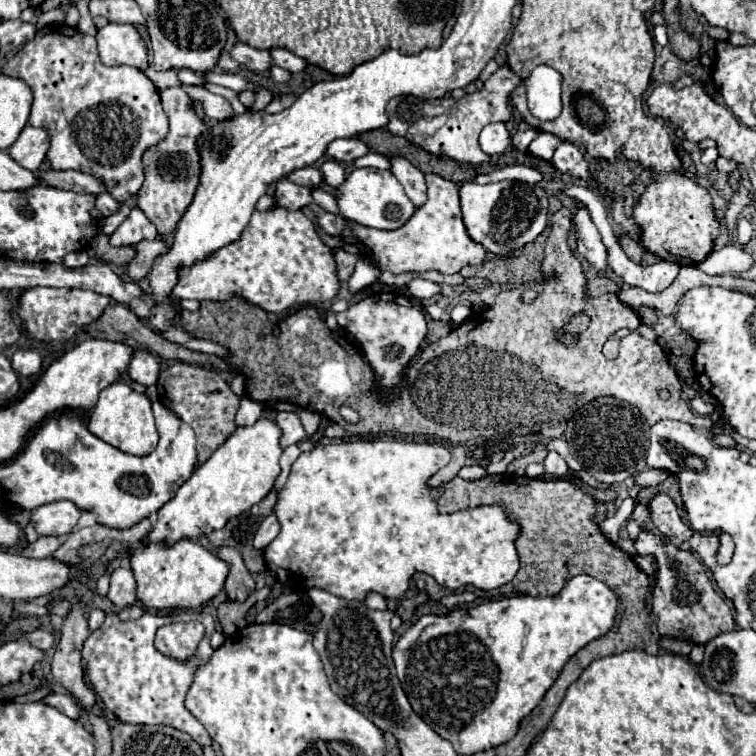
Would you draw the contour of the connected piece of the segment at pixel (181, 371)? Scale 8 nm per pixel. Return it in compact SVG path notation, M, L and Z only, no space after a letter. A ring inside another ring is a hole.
M176 362L174 366L166 368L158 378L160 392L159 401L178 416L186 424L192 426L198 438L198 462L196 466L202 466L214 450L236 430L234 416L240 408L240 398L228 388L226 380L217 370L208 370L202 366L192 366L186 362Z

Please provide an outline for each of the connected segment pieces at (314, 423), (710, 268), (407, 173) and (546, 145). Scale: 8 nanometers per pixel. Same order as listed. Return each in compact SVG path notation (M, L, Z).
M298 408L296 414L300 416L306 434L312 436L312 434L318 430L318 426L320 426L320 416L318 416L316 412L312 412L312 410L306 410L306 408Z
M726 245L718 252L712 252L698 268L706 274L730 274L744 272L752 266L752 255L736 245Z
M390 158L390 162L392 162L392 174L404 186L406 196L412 200L416 208L420 208L426 202L424 174L418 168L414 168L406 158Z
M542 132L542 134L540 134L540 136L530 144L528 152L534 154L534 156L538 156L538 158L542 158L542 160L546 160L546 162L550 162L552 156L554 156L554 150L558 148L560 142L562 142L562 140L556 138L554 134Z

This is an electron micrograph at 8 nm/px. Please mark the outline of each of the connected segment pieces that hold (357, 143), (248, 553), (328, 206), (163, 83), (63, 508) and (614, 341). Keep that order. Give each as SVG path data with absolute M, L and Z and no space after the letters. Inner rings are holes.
M344 138L344 140L330 142L326 154L336 162L354 162L356 158L368 154L368 148L358 138Z
M254 506L248 514L242 514L240 518L230 520L224 528L214 530L214 532L210 532L206 536L208 542L214 548L232 546L232 548L240 550L242 556L246 558L252 574L264 574L262 570L266 570L264 568L264 562L260 558L260 552L254 550L254 546L252 546L252 538L254 538L254 532L258 528L258 518L260 516L262 516L262 508L256 508Z
M312 188L312 196L314 196L314 202L316 202L320 208L324 208L326 212L336 214L336 216L342 216L342 212L340 212L340 208L338 208L338 202L336 202L336 198L334 198L332 194L328 194L328 192L324 192L324 190L318 190L318 188Z
M146 68L144 74L154 82L154 86L158 90L164 90L164 88L170 88L170 86L178 86L178 78L176 78L176 72L174 70L168 70L168 72L156 72L152 68Z
M58 500L58 502L50 502L50 504L44 504L40 508L34 508L31 511L30 523L36 526L36 532L40 536L64 536L68 532L72 532L72 528L76 526L80 518L80 510L74 502L70 500Z
M618 330L618 332L604 344L603 354L608 359L614 359L618 356L620 340L622 340L626 334L628 334L628 330Z

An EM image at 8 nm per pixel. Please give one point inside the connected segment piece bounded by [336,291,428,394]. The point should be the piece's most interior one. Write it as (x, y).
(386, 318)

